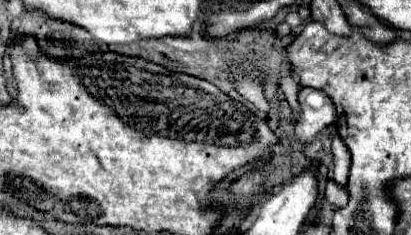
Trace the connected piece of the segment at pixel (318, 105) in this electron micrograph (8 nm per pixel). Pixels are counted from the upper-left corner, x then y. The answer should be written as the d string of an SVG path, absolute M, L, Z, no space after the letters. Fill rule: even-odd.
M311 87L301 89L299 101L303 113L295 125L295 133L299 141L311 143L319 131L335 121L335 105L323 91Z

